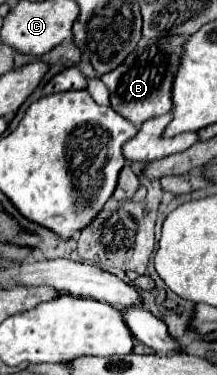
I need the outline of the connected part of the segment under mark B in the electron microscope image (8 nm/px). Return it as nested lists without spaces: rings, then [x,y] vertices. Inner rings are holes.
[[[162,36],[150,40],[142,38],[136,44],[136,50],[128,54],[124,64],[102,76],[102,82],[110,90],[112,108],[130,120],[136,128],[140,128],[146,120],[168,114],[172,110],[172,80],[180,68],[186,40],[188,36]]]

